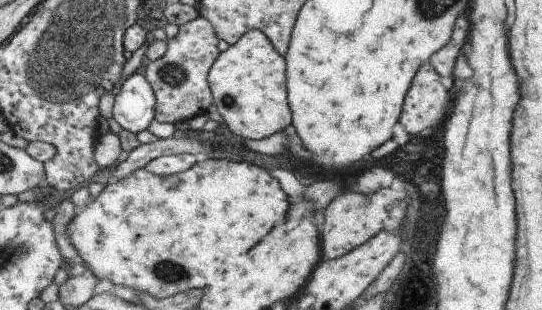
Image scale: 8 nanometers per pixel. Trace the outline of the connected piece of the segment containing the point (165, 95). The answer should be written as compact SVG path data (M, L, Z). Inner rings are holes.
M198 16L196 20L180 26L176 38L168 42L170 42L168 54L158 62L150 62L144 74L158 96L156 120L162 124L168 122L176 124L176 122L186 122L194 116L204 116L206 110L210 110L210 106L216 102L216 96L212 94L210 72L222 52L218 48L220 42L218 32L214 24L204 16Z

